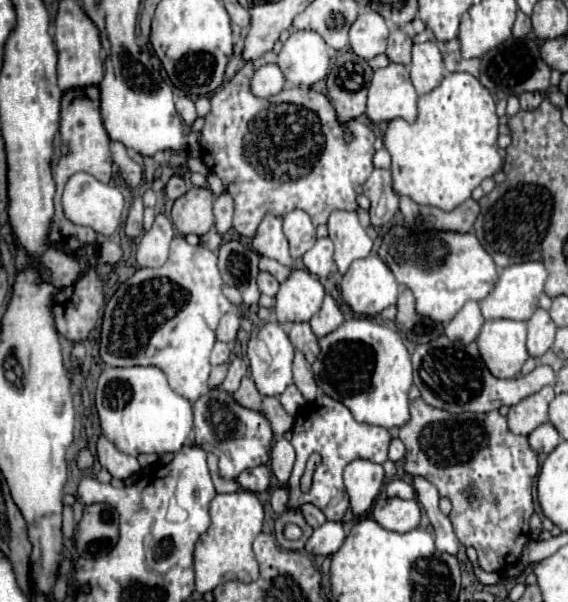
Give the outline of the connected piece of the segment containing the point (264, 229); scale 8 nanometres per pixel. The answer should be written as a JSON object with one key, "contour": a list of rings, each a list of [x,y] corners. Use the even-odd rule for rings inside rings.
{"contour":[[[266,214],[252,238],[252,244],[260,256],[274,258],[284,266],[294,266],[294,260],[290,258],[290,252],[288,252],[288,240],[282,232],[280,216]]]}

